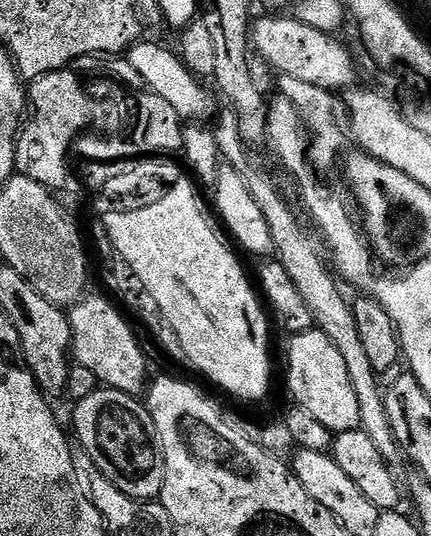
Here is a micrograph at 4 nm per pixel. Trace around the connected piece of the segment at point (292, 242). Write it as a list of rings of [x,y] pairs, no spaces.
[[[225,111],[220,118],[218,117],[215,118],[217,121],[216,125],[214,124],[214,132],[223,164],[238,171],[238,174],[242,175],[242,179],[246,181],[246,188],[250,190],[250,194],[258,203],[267,223],[270,223],[275,260],[280,261],[282,267],[286,269],[286,274],[290,275],[290,279],[293,280],[294,287],[305,300],[315,328],[319,332],[325,333],[330,339],[330,343],[334,343],[334,347],[338,347],[338,355],[342,355],[342,363],[346,363],[346,375],[350,375],[350,387],[354,387],[354,395],[358,395],[360,429],[366,435],[370,435],[374,447],[378,447],[378,453],[386,459],[386,463],[392,468],[393,473],[403,474],[406,469],[406,458],[390,427],[390,415],[386,411],[386,403],[384,402],[385,390],[382,385],[380,389],[382,377],[371,366],[362,344],[362,338],[358,336],[349,298],[344,298],[343,291],[336,286],[337,278],[334,276],[321,246],[319,244],[316,246],[311,237],[304,233],[295,211],[288,206],[283,191],[276,186],[275,179],[260,166],[259,159],[252,154],[255,152],[242,139],[242,135],[238,131],[238,119],[235,113]]]

